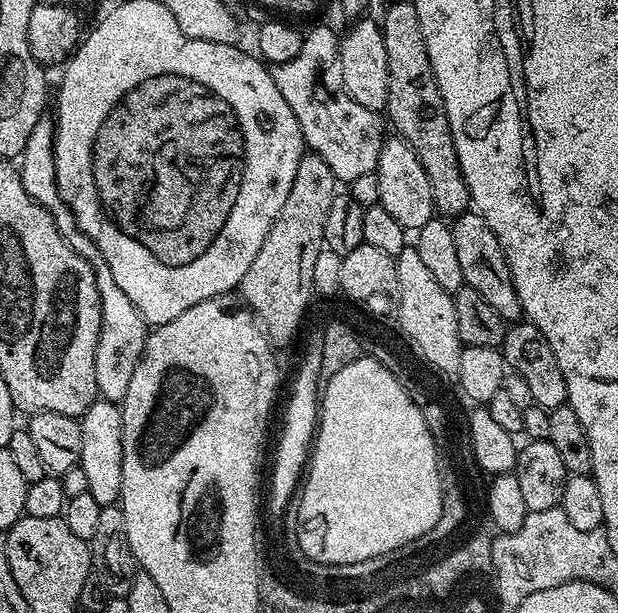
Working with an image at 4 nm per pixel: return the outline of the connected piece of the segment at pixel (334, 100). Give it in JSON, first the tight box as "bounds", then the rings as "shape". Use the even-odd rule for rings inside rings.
{"bounds":[270,26,386,184],"shape":[[[316,26],[312,31],[304,34],[304,47],[294,60],[286,60],[286,64],[272,66],[270,70],[278,92],[282,92],[282,100],[290,104],[290,112],[298,120],[298,128],[304,137],[305,147],[311,153],[322,156],[330,172],[334,172],[337,183],[351,184],[358,180],[358,176],[375,174],[378,156],[384,147],[386,137],[386,122],[377,111],[362,108],[362,104],[355,102],[346,92],[342,84],[342,60],[340,59],[340,38],[328,26]]]}

